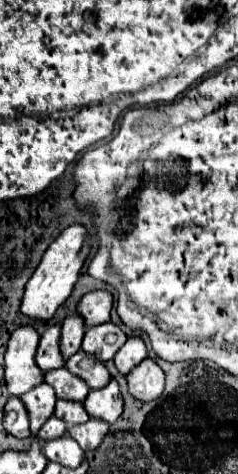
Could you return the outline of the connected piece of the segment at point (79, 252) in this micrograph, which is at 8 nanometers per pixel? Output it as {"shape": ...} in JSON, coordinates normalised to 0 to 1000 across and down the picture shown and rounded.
{"shape":[[[294,475],[185,534],[168,559],[151,563],[143,580],[118,589],[109,610],[101,610],[101,627],[92,627],[92,643],[84,643],[84,660],[109,665],[134,677],[168,677],[193,681],[227,669],[235,652],[294,627],[311,597],[328,593],[336,568],[361,551],[378,534],[378,513],[370,513],[370,496],[361,483],[345,475]]]}

